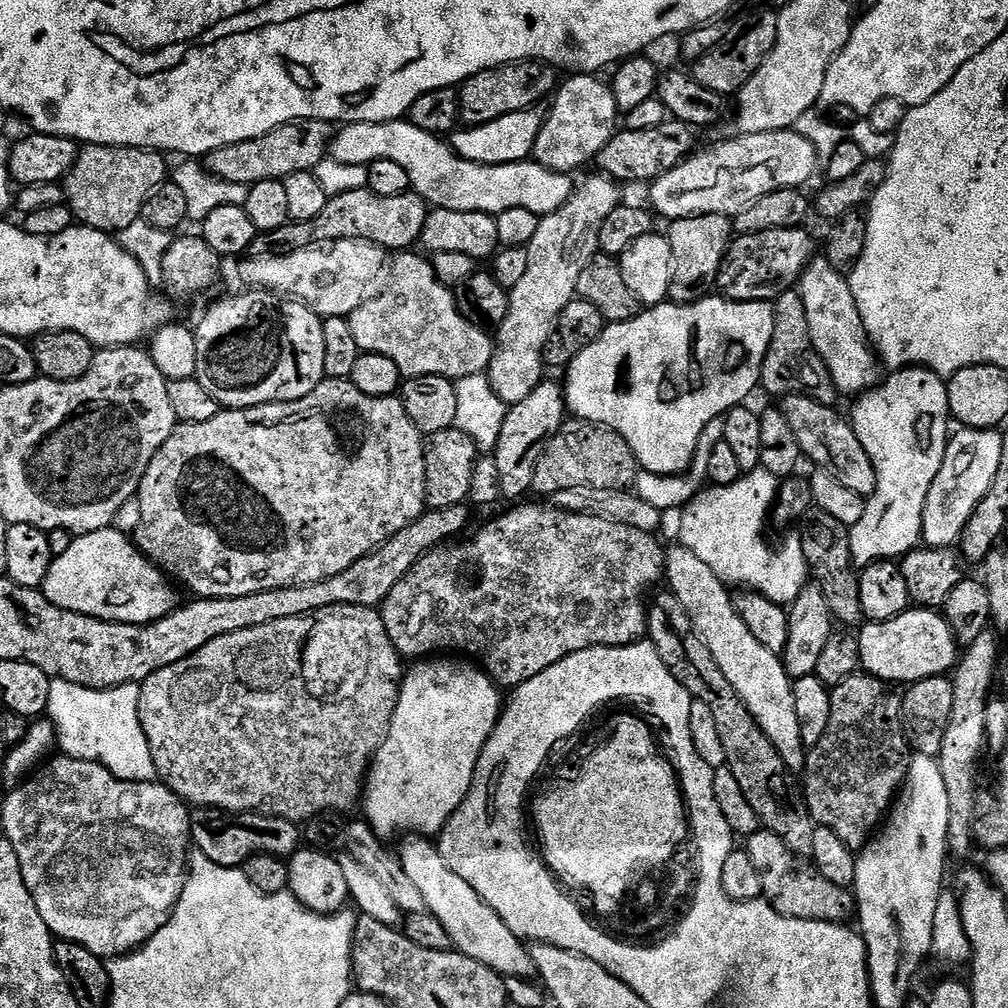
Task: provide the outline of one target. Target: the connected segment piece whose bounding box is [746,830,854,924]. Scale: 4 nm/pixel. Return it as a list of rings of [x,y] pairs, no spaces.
[[[758,831],[747,837],[746,850],[750,854],[750,862],[754,862],[754,870],[758,870],[758,878],[762,878],[763,899],[774,906],[778,914],[831,924],[847,921],[851,912],[853,915],[853,893],[842,886],[834,886],[834,882],[826,882],[811,863],[795,856],[778,834]]]

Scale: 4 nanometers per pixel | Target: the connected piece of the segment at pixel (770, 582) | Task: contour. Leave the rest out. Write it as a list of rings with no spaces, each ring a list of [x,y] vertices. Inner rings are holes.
[[[763,470],[749,472],[730,486],[708,486],[688,504],[681,514],[679,543],[686,550],[698,554],[701,562],[706,562],[714,574],[729,586],[739,586],[760,596],[770,598],[770,602],[790,606],[802,594],[804,585],[809,583],[810,573],[806,554],[802,554],[799,535],[792,534],[784,540],[784,545],[775,552],[764,537],[764,523],[778,500],[781,481],[772,473]]]

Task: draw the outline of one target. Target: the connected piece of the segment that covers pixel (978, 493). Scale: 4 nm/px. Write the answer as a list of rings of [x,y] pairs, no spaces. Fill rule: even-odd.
[[[961,427],[960,433],[953,435],[948,442],[946,458],[942,462],[942,470],[938,470],[938,478],[934,478],[934,486],[930,486],[930,494],[926,494],[926,510],[922,514],[922,540],[929,548],[952,548],[957,543],[966,526],[970,522],[970,514],[982,502],[986,490],[990,490],[990,482],[994,482],[994,474],[998,474],[998,462],[1002,458],[1002,435],[995,428]]]

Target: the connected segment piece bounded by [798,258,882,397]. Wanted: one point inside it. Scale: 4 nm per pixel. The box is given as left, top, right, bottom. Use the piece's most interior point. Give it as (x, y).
(836, 328)

